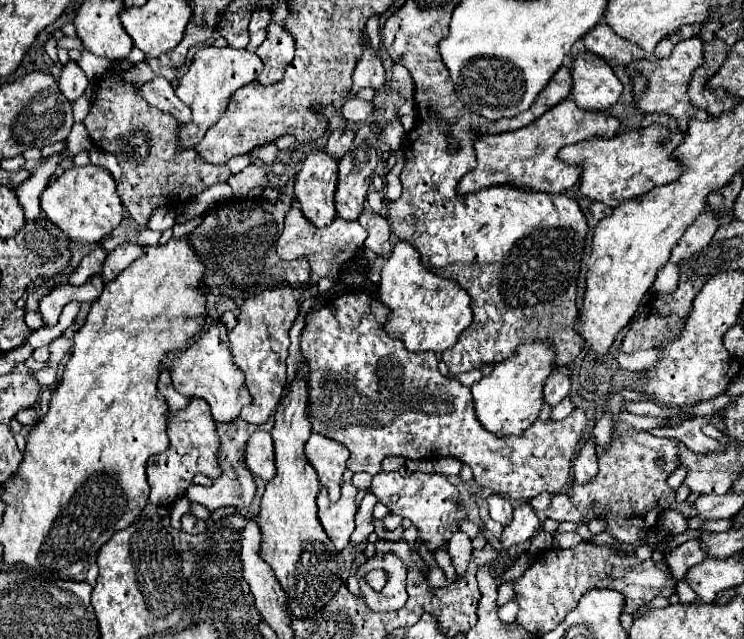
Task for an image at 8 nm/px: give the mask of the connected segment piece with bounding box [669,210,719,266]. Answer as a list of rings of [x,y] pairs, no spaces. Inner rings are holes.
[[[705,210],[705,212],[695,220],[695,224],[687,228],[685,236],[683,236],[683,238],[679,240],[679,244],[673,248],[669,262],[675,264],[675,266],[679,266],[683,260],[689,260],[695,252],[703,250],[703,248],[711,242],[711,238],[713,238],[713,234],[715,234],[717,228],[719,228],[719,220],[717,220],[709,210]]]

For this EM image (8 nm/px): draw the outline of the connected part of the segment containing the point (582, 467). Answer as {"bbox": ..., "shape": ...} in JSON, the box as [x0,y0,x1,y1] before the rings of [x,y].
{"bbox":[573,442,599,484],"shape":[[[585,442],[583,448],[577,454],[577,460],[573,462],[573,476],[577,484],[589,484],[599,474],[597,468],[597,456],[595,456],[595,444]]]}

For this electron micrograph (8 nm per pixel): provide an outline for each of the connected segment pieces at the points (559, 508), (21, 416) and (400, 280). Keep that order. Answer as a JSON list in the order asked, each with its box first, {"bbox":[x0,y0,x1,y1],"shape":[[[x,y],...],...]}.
[{"bbox":[545,494,581,522],"shape":[[[555,494],[551,506],[545,510],[545,514],[547,514],[547,518],[559,520],[559,522],[563,522],[563,520],[581,522],[581,512],[573,506],[573,502],[567,494]]]},{"bbox":[15,408,39,426],"shape":[[[23,408],[23,410],[19,410],[17,412],[17,416],[15,416],[21,424],[27,424],[27,426],[33,426],[37,420],[39,420],[39,416],[37,416],[37,412],[35,412],[35,408]]]},{"bbox":[379,240,471,352],"shape":[[[397,240],[395,248],[381,270],[379,298],[393,312],[385,324],[389,336],[403,340],[407,350],[443,352],[451,348],[461,332],[471,324],[469,294],[451,278],[443,278],[427,270],[417,248],[411,242]]]}]

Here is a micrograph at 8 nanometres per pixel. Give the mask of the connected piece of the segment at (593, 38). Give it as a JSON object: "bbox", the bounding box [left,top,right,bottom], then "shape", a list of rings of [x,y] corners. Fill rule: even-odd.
{"bbox":[583,22,654,66],"shape":[[[605,22],[597,24],[597,28],[587,32],[583,36],[583,40],[585,40],[585,48],[589,52],[601,56],[607,62],[615,62],[619,66],[629,66],[633,60],[635,61],[635,58],[636,60],[651,60],[649,56],[654,56],[640,51],[643,48],[639,44],[631,44],[629,40],[617,36]],[[633,50],[639,50],[637,54],[634,54],[635,58],[633,58]]]}

